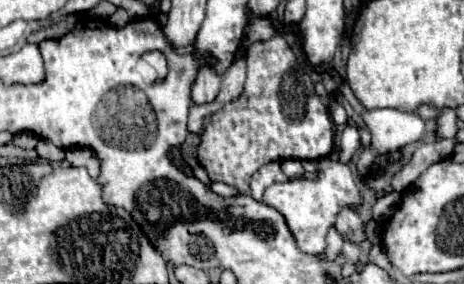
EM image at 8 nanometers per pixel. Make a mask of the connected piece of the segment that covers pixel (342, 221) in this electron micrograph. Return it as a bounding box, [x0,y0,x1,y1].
[336,207,366,243]

